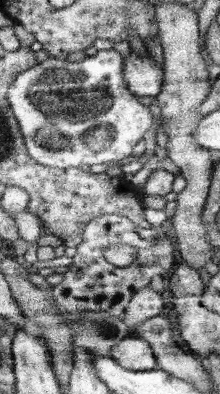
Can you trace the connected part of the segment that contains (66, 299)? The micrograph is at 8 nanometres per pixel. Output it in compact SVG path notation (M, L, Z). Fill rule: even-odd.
M118 214L98 216L87 224L84 241L77 247L73 262L64 273L64 280L50 290L52 299L71 315L78 316L85 309L104 311L114 317L121 316L133 296L150 285L152 277L172 271L175 243L165 230L161 232L155 226L137 227L127 217ZM115 245L130 245L134 248L137 257L128 267L118 267L106 261L106 250Z

